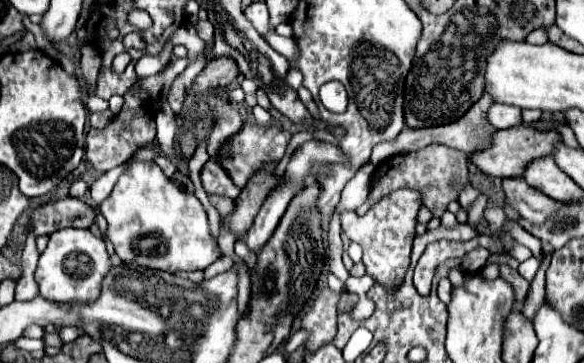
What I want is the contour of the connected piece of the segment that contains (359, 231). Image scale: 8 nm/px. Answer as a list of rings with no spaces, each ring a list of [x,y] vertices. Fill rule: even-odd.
[[[395,190],[393,194],[381,198],[365,216],[357,216],[355,212],[341,214],[343,232],[349,240],[357,242],[363,248],[363,264],[367,274],[373,276],[377,282],[395,286],[405,276],[409,268],[409,254],[411,244],[415,238],[415,218],[421,208],[421,194],[417,190]]]

